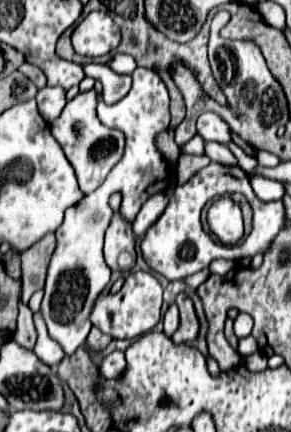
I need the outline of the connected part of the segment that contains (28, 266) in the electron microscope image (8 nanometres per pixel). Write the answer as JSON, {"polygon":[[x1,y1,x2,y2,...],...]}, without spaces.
{"polygon":[[48,233,38,243,34,243,30,249,22,251,20,253,22,273,46,273,54,247,56,247,56,237,54,233]]}

